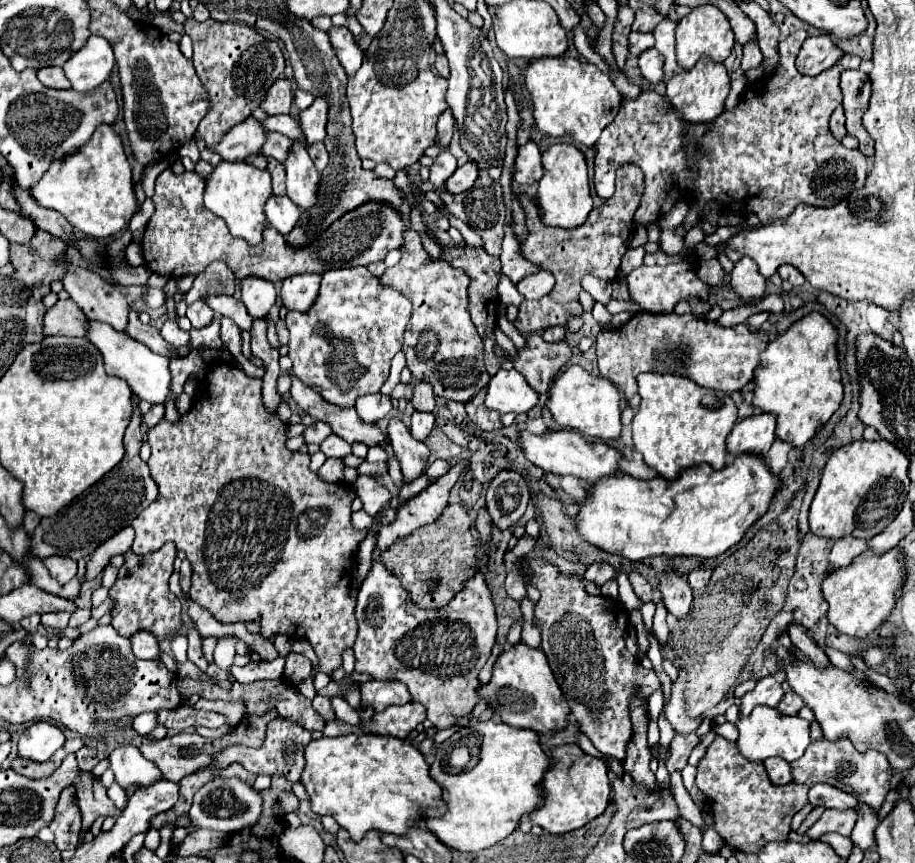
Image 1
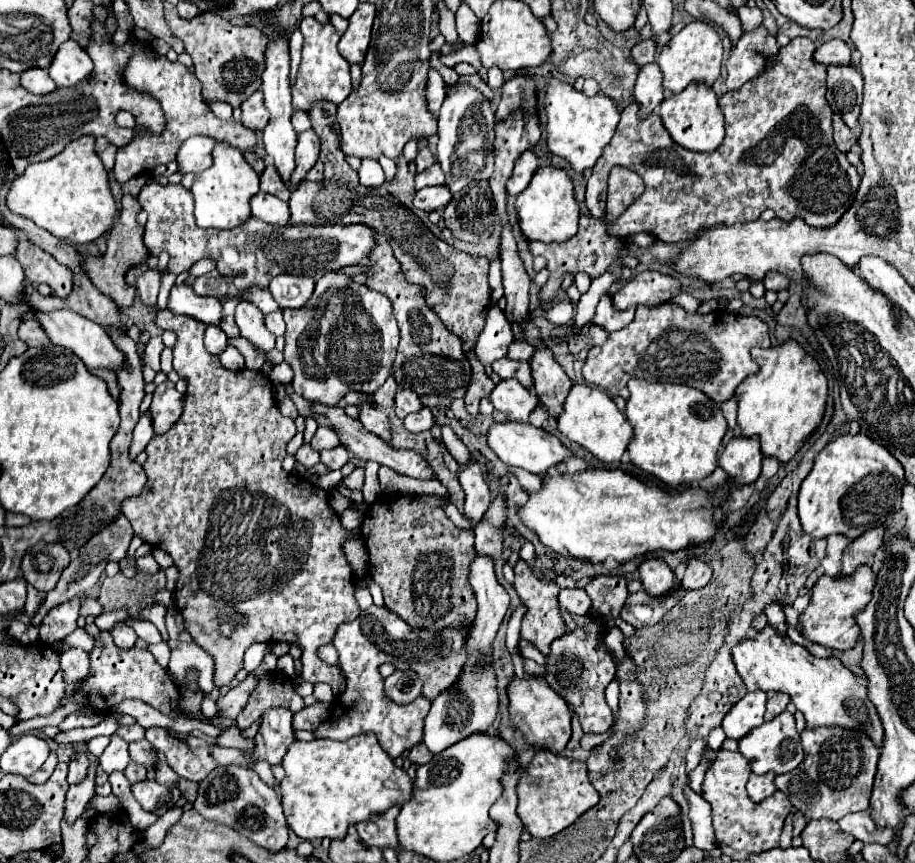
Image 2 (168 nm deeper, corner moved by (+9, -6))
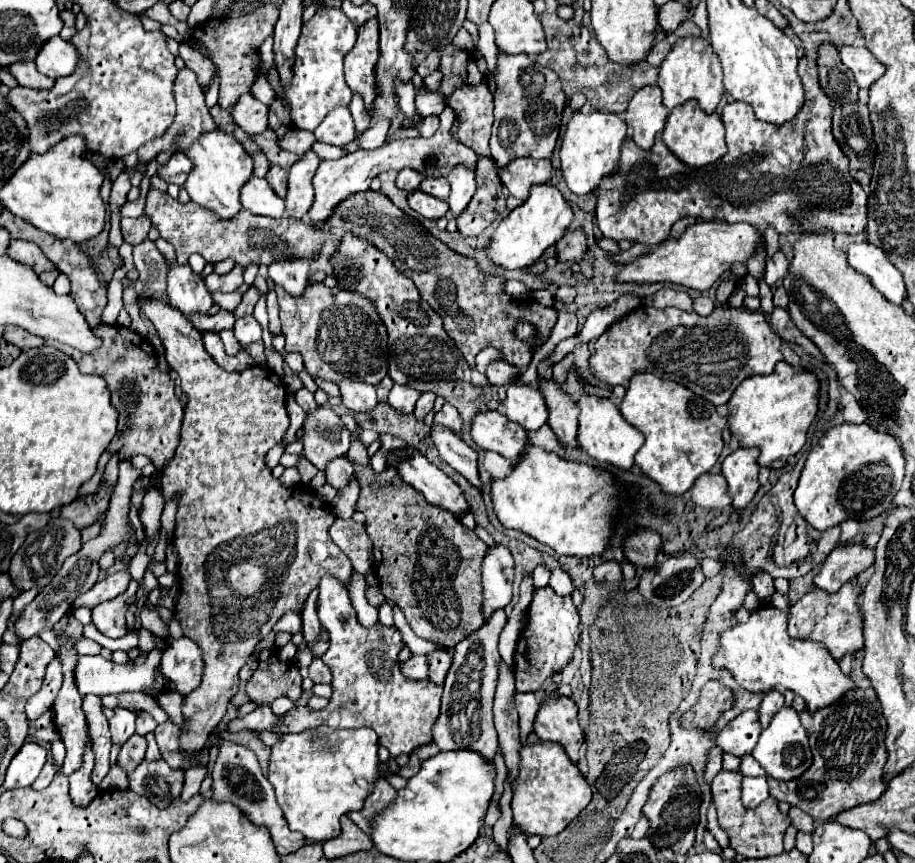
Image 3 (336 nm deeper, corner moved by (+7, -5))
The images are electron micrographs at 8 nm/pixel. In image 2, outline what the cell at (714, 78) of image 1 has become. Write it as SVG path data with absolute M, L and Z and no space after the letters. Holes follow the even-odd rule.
M690 85L690 89L666 97L658 107L658 115L674 143L688 151L710 153L716 151L724 141L724 117L718 107L716 93L712 89L706 89L706 85Z

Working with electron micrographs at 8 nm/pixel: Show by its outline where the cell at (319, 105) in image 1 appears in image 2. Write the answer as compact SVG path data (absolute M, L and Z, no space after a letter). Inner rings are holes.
M312 129L304 131L298 135L298 143L296 143L296 169L290 177L290 189L294 191L298 187L298 183L304 181L306 173L314 167L314 163L318 161L318 137Z

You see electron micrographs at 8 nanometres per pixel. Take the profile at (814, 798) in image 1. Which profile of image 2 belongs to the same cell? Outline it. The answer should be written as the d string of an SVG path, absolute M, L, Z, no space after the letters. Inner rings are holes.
M868 811L850 813L844 815L840 821L840 829L846 833L852 833L862 843L880 843L880 845L892 845L896 841L894 829L878 829L872 821Z

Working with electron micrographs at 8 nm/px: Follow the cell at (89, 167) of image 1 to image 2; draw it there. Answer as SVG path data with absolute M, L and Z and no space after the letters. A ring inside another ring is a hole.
M82 135L70 141L56 157L28 165L8 191L8 207L70 243L84 245L104 235L118 217L118 209L108 185L108 171L94 151L94 137Z

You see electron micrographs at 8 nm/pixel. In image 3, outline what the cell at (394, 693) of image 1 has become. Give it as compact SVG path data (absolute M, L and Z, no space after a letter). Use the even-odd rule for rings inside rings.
M412 656L408 662L404 662L402 666L404 676L408 676L410 680L426 680L428 678L428 664L426 664L426 656Z

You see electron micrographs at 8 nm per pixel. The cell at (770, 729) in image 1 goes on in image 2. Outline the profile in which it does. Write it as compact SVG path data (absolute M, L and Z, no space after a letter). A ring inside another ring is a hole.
M780 713L774 717L770 723L762 723L754 733L748 733L744 741L740 743L740 753L748 759L752 771L756 775L764 775L768 771L780 775L780 773L790 773L804 761L804 751L800 745L800 735L794 725L794 715L792 713Z

